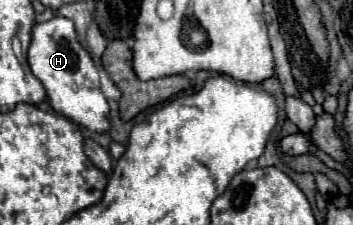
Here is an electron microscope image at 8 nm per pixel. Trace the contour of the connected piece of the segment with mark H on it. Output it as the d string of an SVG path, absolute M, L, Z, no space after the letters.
M52 17L50 21L36 23L32 27L32 41L28 47L28 65L32 73L40 79L46 89L48 103L52 109L74 123L86 127L88 131L108 131L108 101L100 89L100 75L86 53L86 49L78 43L74 23L66 17Z

